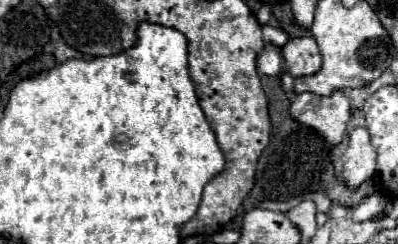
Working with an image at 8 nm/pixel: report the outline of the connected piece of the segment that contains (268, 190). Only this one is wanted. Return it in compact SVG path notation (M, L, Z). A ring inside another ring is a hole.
M262 76L262 88L268 96L272 134L270 144L258 158L256 184L246 200L250 206L258 206L264 200L274 200L274 210L286 212L290 206L298 204L296 200L300 200L302 194L324 192L332 198L332 202L338 204L342 200L342 206L354 208L360 204L360 200L378 190L378 184L372 180L366 180L358 190L350 190L336 180L334 166L330 162L330 144L316 130L302 126L290 116L290 100L280 86L280 76Z

